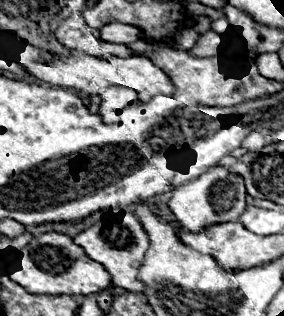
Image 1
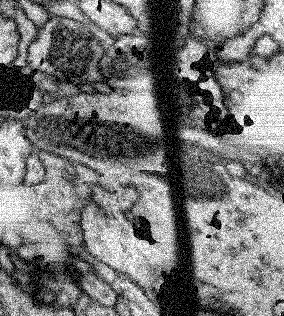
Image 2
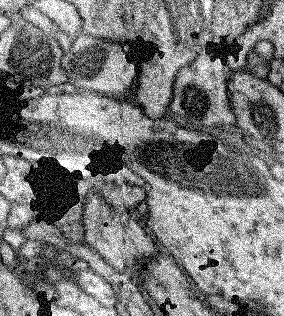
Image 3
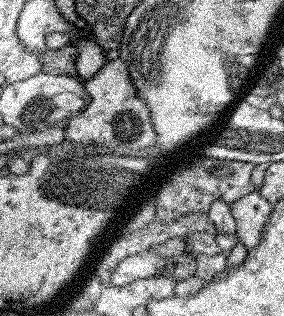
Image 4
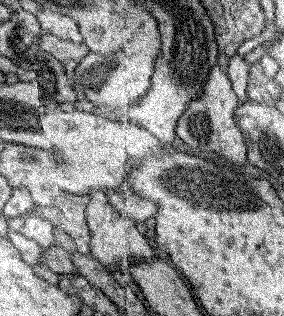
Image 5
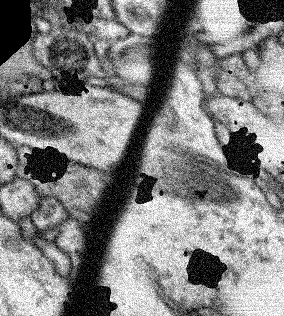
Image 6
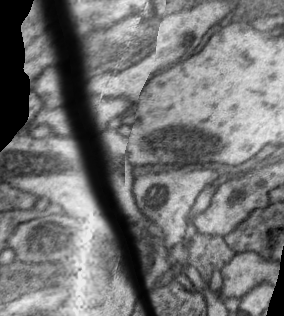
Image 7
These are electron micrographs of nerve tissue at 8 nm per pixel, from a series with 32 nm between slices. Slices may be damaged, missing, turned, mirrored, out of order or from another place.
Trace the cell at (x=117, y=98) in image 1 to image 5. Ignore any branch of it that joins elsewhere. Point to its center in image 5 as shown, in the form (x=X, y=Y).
(x=126, y=204)

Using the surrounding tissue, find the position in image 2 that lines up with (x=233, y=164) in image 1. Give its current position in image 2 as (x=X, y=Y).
(x=95, y=82)

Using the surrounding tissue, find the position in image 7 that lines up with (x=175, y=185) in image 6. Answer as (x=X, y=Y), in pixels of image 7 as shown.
(x=183, y=136)

